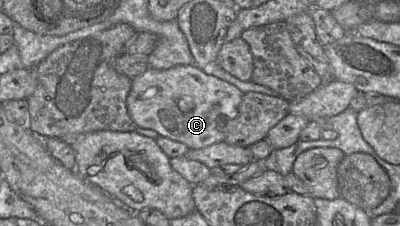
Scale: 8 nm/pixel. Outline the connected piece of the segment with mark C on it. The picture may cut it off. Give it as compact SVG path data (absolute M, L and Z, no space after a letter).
M194 64L165 70L149 67L132 79L127 110L138 127L182 142L189 149L200 149L224 141L225 127L236 117L243 95L234 85L206 74Z

